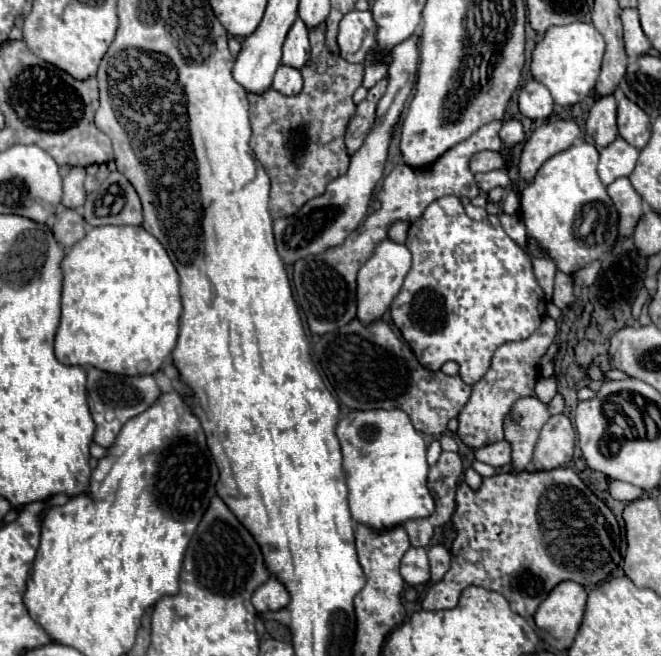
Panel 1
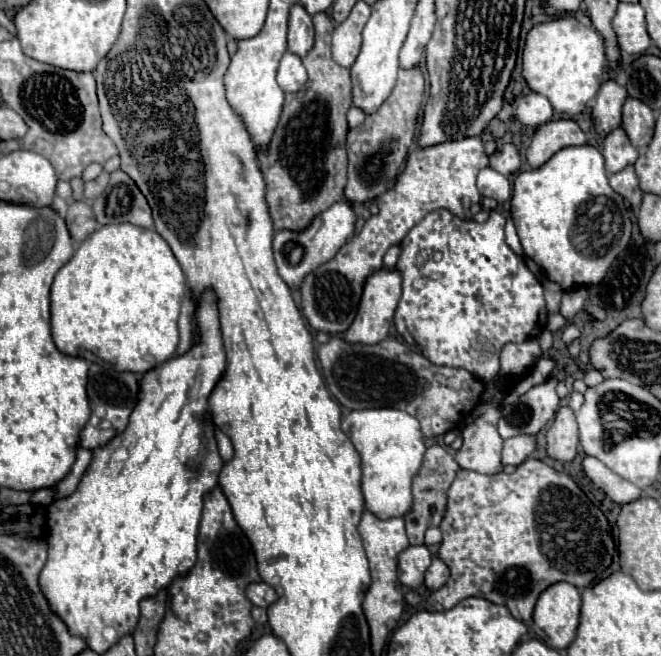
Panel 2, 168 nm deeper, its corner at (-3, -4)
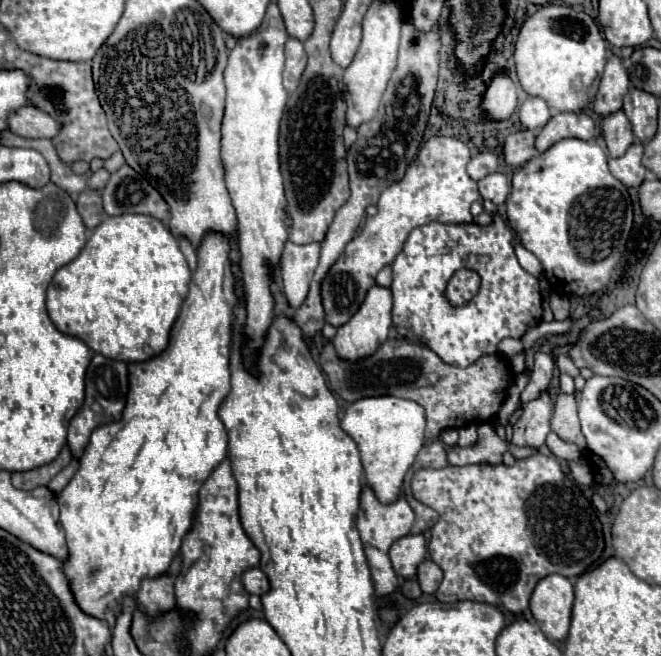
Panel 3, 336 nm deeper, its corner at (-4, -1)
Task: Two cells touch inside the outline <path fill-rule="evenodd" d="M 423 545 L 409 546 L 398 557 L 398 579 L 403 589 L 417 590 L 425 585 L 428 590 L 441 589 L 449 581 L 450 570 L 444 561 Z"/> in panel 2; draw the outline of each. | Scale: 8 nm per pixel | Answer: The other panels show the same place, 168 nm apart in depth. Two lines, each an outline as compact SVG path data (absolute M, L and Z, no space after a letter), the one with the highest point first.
M423 545L409 546L398 557L398 579L403 589L417 590L424 584L425 572L432 563L434 553Z
M433 555L432 563L425 572L424 585L428 590L441 589L449 581L450 570L444 561L437 555Z

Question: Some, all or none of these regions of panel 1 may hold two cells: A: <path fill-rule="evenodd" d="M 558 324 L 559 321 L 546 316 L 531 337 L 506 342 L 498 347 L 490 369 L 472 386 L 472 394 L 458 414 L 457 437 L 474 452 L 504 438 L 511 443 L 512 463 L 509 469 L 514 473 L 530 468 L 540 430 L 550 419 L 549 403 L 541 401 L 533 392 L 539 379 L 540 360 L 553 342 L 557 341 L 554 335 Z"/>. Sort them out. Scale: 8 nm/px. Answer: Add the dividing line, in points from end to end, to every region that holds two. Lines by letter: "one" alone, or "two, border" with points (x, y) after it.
A: two, border (532, 394), (521, 396), (504, 415), (502, 421), (504, 437)

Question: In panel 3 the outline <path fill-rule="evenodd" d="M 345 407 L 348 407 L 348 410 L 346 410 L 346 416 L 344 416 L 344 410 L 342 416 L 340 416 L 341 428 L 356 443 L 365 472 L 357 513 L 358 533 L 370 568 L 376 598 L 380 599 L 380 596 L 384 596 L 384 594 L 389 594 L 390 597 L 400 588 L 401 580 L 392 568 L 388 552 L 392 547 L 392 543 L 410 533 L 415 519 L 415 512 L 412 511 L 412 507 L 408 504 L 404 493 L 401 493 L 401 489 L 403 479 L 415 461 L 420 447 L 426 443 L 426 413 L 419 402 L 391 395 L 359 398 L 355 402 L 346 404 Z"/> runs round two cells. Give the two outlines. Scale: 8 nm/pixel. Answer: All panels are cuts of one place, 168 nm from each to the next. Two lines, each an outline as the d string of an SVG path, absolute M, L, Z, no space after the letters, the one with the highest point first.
M391 395L359 398L345 407L348 410L346 416L344 410L340 416L341 428L356 443L365 472L364 484L372 487L380 502L392 502L397 495L401 495L403 479L420 447L426 443L424 407L414 400Z
M363 485L357 513L357 528L367 558L368 567L370 568L375 595L378 599L380 599L380 596L384 596L384 594L389 594L390 597L400 588L401 580L392 568L388 552L390 547L392 547L392 543L410 533L414 519L415 512L412 511L412 507L408 504L404 493L397 495L392 502L383 503L376 497L374 491L372 491L372 487Z

